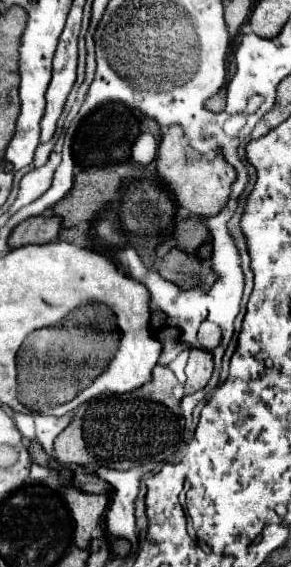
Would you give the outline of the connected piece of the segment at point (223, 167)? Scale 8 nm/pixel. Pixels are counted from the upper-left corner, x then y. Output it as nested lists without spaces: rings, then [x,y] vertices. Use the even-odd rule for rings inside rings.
[[[171,125],[165,129],[163,143],[157,153],[157,173],[171,187],[171,191],[175,191],[179,207],[189,209],[189,213],[197,217],[213,217],[227,205],[231,185],[235,183],[237,173],[225,161],[221,151],[209,151],[197,157],[197,153],[191,151],[183,141],[185,137],[179,125]]]

